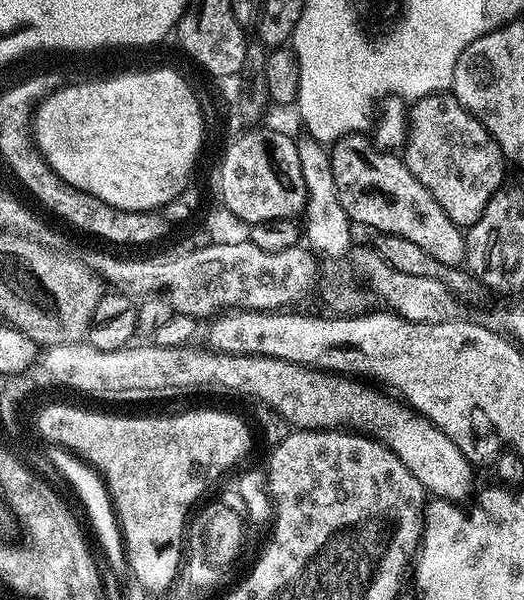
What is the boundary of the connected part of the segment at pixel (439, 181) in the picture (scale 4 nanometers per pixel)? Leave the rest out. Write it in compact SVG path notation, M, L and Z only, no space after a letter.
M450 92L430 93L409 109L410 132L401 156L409 171L441 203L441 211L460 227L474 227L489 199L505 184L501 147Z

